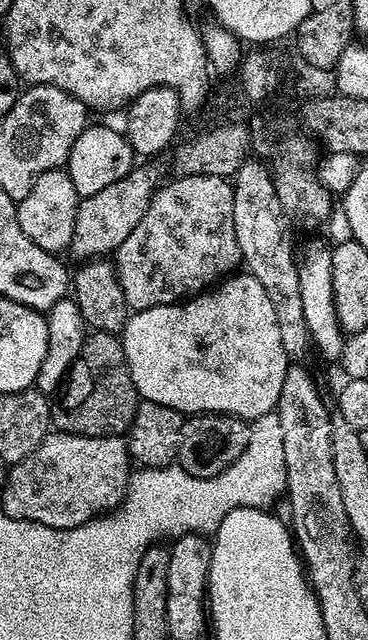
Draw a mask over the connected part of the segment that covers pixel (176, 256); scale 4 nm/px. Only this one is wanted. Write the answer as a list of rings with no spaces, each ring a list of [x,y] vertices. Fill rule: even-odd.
[[[181,175],[173,180],[152,196],[134,233],[114,252],[116,276],[132,311],[190,299],[231,276],[242,263],[234,233],[233,184],[213,175]]]

